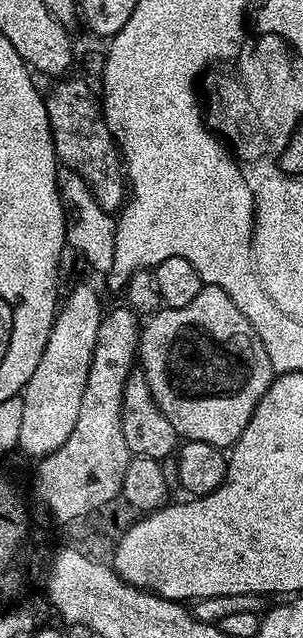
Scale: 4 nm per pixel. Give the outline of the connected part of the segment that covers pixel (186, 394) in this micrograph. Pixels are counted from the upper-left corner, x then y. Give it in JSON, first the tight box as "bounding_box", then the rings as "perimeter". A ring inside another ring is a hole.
{"bounding_box":[137,286,272,449],"perimeter":[[[217,286],[203,287],[189,306],[162,311],[142,325],[137,353],[152,397],[179,438],[230,449],[272,382],[269,354],[249,318]]]}

